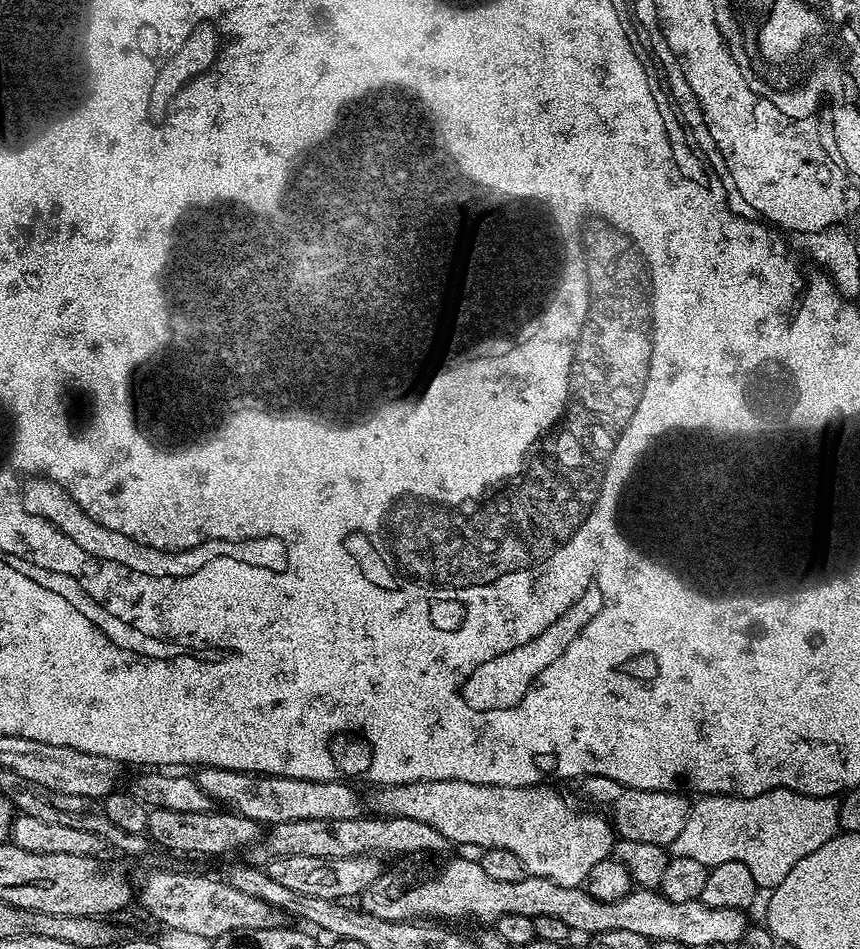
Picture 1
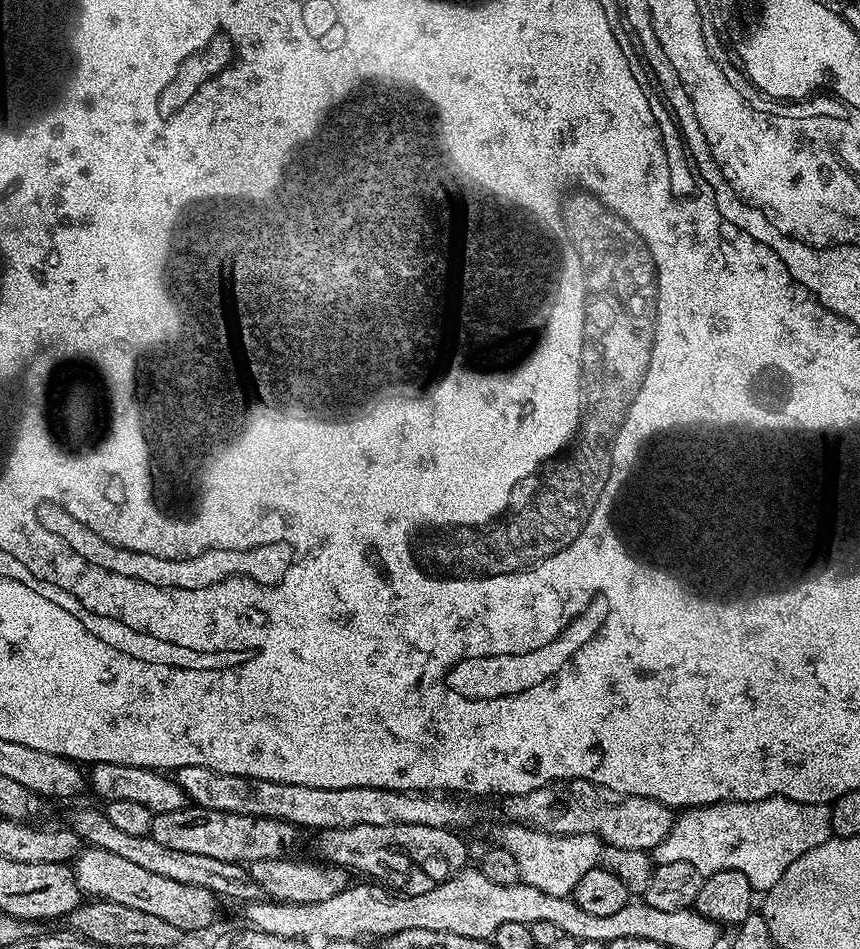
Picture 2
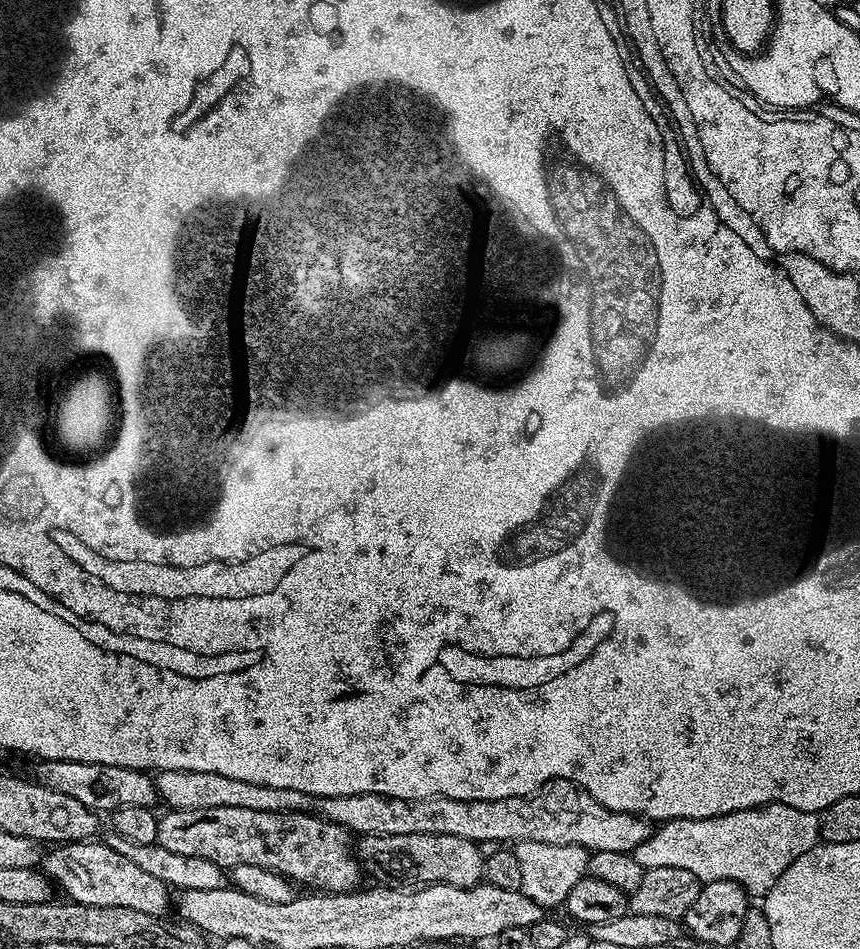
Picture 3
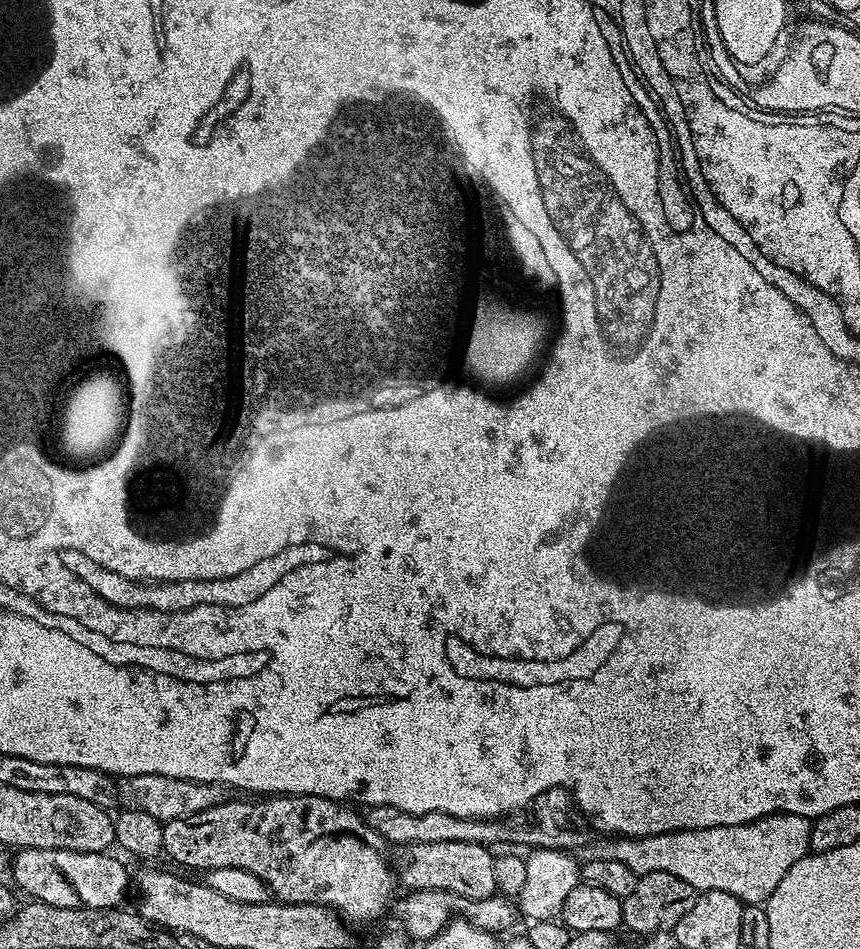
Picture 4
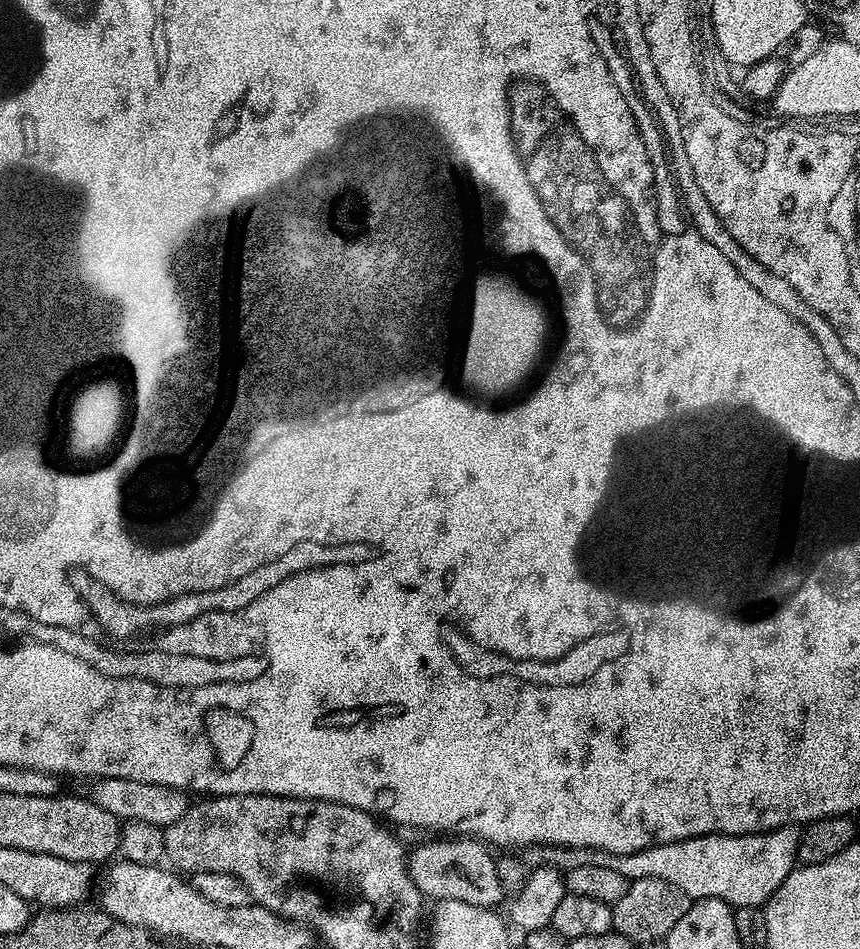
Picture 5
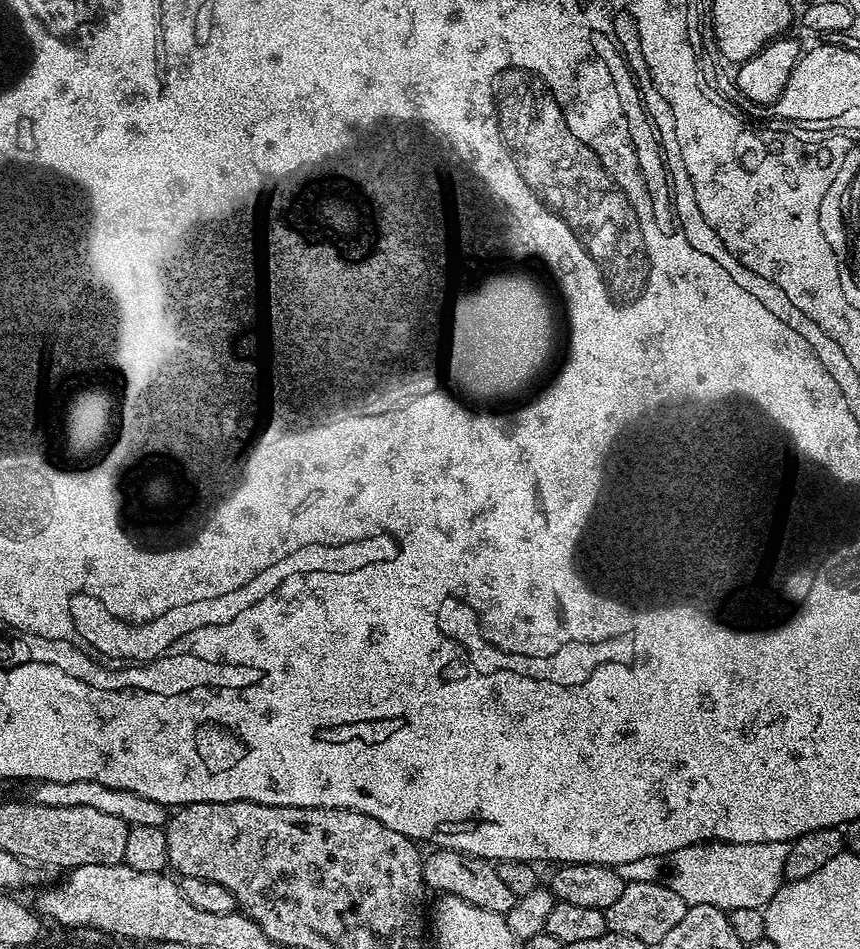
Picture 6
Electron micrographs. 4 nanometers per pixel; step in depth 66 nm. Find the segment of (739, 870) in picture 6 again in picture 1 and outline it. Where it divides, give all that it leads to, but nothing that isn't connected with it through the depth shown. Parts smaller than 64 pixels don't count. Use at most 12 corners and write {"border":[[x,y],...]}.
{"border":[[706,796],[672,856],[776,888],[841,831],[830,796]]}

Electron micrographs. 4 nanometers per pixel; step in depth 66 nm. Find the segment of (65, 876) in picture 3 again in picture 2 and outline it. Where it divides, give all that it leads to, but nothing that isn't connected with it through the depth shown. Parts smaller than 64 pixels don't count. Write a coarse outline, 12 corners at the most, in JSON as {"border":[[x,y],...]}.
{"border":[[85,847],[71,870],[85,897],[154,914],[181,933],[216,920],[210,890]]}

